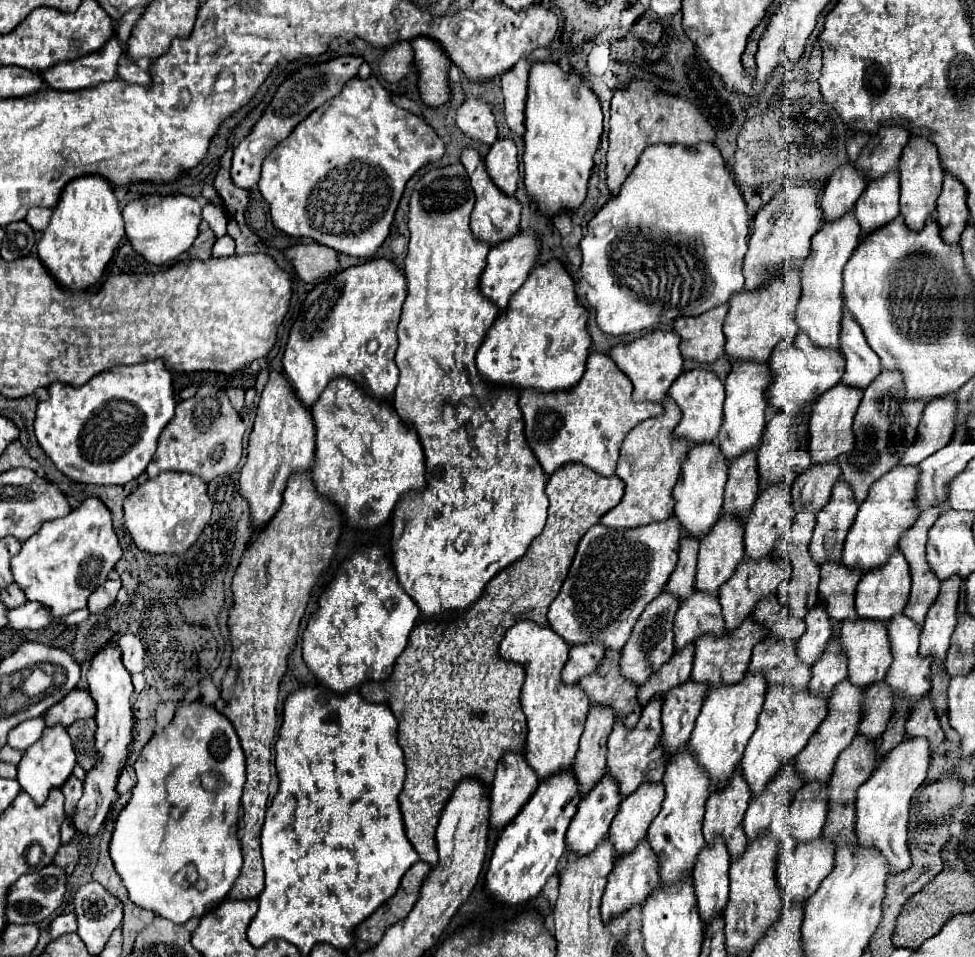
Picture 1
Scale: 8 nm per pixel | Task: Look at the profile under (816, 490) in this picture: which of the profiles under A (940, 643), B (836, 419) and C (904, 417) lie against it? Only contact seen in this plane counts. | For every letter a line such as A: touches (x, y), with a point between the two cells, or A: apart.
A: apart
B: touches (823, 461)
C: touches (839, 468)

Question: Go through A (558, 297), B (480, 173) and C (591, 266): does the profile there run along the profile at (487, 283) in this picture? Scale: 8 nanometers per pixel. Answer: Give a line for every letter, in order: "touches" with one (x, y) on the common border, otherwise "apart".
A: touches (519, 287)
B: touches (506, 238)
C: apart

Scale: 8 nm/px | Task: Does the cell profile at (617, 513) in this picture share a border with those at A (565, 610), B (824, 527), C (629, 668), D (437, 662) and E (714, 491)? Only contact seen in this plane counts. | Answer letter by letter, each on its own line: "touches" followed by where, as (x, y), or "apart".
A: touches (636, 526)
B: apart
C: apart
D: touches (622, 496)
E: touches (677, 480)

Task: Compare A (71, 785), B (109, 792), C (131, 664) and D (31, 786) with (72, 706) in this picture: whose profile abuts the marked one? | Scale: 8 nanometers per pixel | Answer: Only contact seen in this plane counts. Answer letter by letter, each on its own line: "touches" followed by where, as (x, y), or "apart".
A: apart
B: touches (94, 702)
C: apart
D: touches (56, 724)

